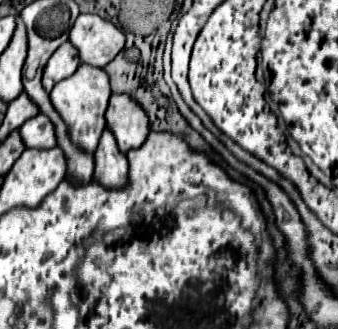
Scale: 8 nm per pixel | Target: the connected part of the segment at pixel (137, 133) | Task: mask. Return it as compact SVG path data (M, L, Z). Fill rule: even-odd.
M112 94L106 110L106 122L122 152L140 148L150 132L146 110L130 94Z

